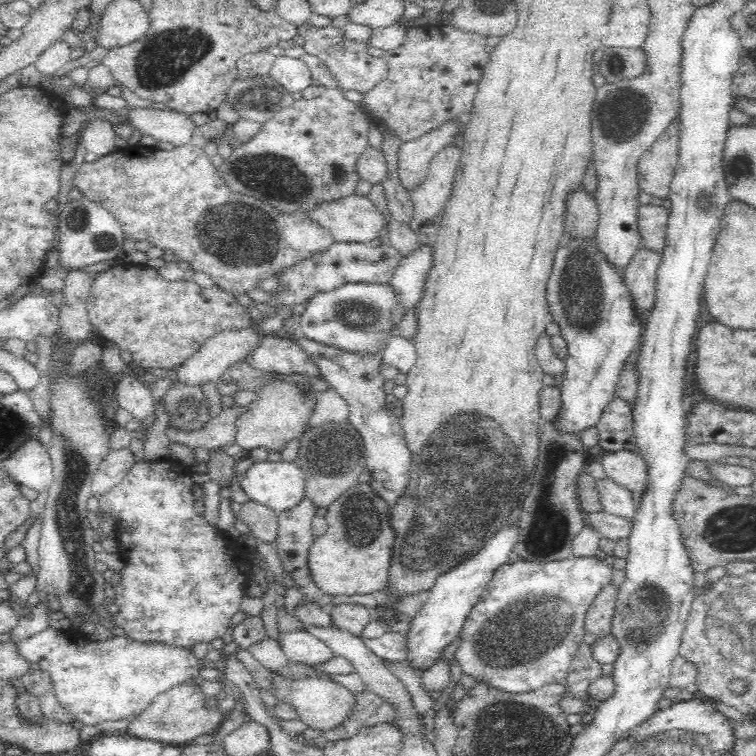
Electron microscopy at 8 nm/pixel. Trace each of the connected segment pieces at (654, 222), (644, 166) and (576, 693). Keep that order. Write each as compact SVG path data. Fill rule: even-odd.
M641 205L638 226L642 237L642 246L650 251L663 254L666 248L667 222L670 211L664 207Z
M676 120L640 156L637 163L640 191L656 198L668 198L678 158L679 134L679 123Z
M582 644L571 662L564 683L568 696L582 699L590 712L596 712L602 701L590 696L589 688L601 676L602 663L594 658L593 650L589 645Z

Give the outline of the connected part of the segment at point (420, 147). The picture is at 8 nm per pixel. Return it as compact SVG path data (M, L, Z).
M458 119L447 122L416 140L402 143L399 148L397 177L408 196L427 177L434 154L442 150L448 142L455 140L456 134L462 132L463 128L464 122Z

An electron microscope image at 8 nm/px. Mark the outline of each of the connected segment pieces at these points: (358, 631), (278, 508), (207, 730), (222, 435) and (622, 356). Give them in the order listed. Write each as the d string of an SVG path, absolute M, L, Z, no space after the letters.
M341 604L328 608L338 629L349 632L353 636L362 637L366 626L374 616L371 609L360 604Z
M261 461L254 464L246 471L240 482L242 490L252 501L266 506L271 512L280 514L298 507L306 496L306 479L301 468L296 462Z
M184 681L170 686L150 702L142 712L131 721L126 731L138 738L155 740L167 745L183 746L190 744L197 736L214 735L228 718L228 710L218 708L216 702L207 696L206 690L193 681Z
M244 407L224 408L218 416L214 416L208 426L200 432L184 434L182 432L167 430L170 441L178 440L186 446L197 446L206 448L222 448L238 444L237 417L245 410Z
M565 240L555 256L547 297L553 320L561 326L569 348L562 382L564 410L558 419L568 431L584 431L596 425L600 412L615 396L624 362L639 346L640 321L622 280L596 251L594 241Z

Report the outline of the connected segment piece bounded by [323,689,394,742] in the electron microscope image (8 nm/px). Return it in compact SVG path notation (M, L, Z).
M365 689L362 692L352 693L352 710L342 720L342 724L329 731L324 731L323 736L328 740L342 740L358 734L364 727L381 725L391 722L392 707L382 700L382 697Z

